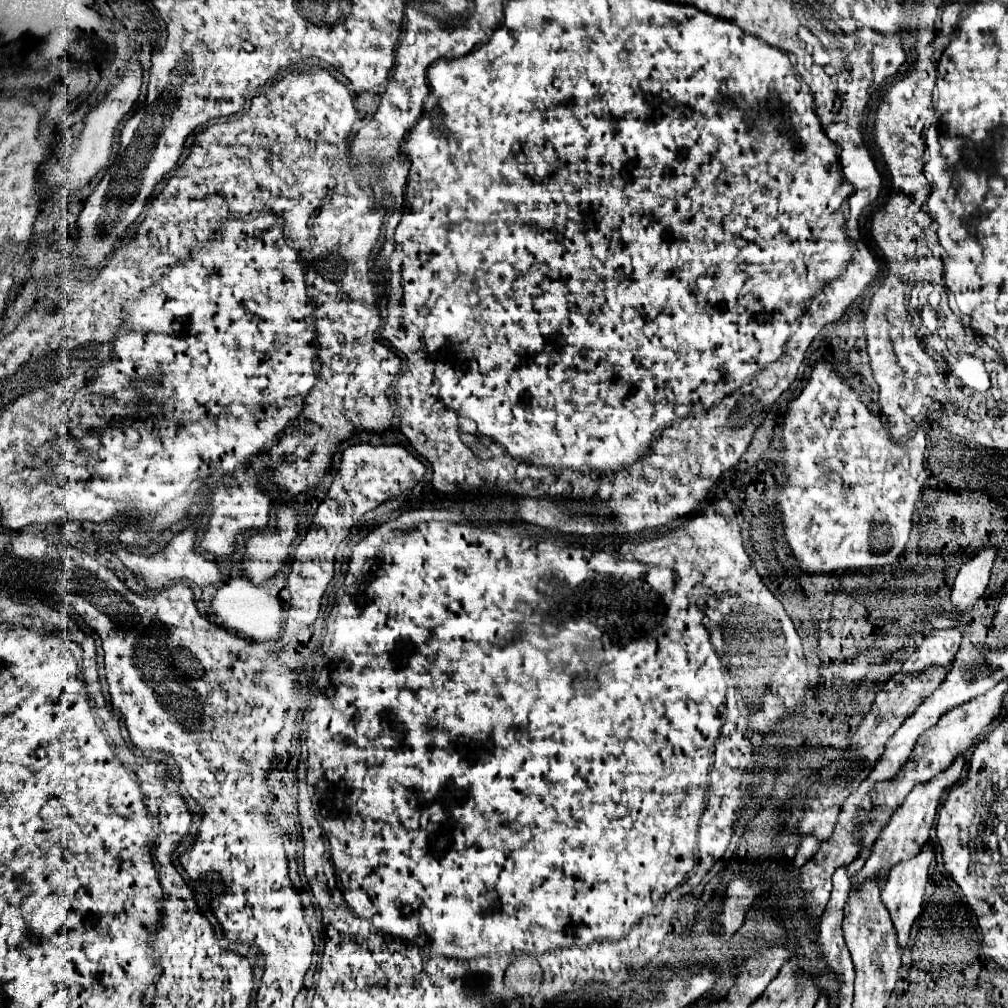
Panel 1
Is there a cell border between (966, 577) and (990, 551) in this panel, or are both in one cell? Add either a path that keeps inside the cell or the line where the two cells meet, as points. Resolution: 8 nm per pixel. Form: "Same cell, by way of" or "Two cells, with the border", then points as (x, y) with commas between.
Same cell, by way of (978, 564)

